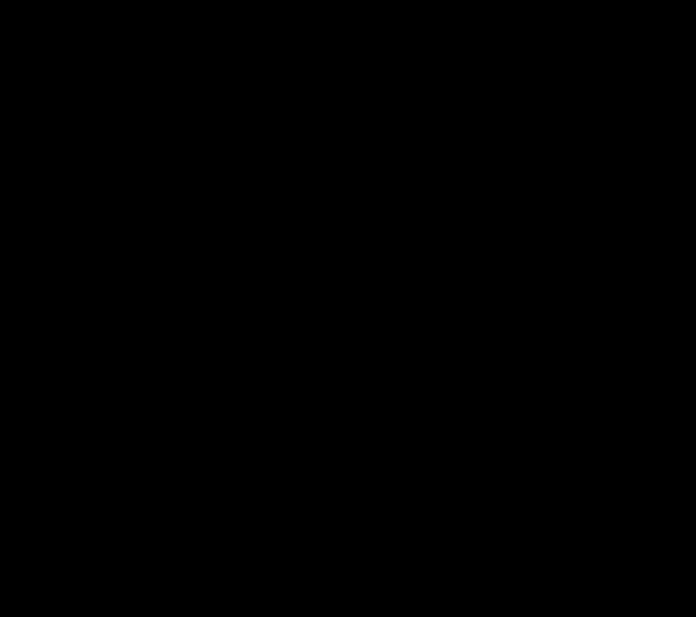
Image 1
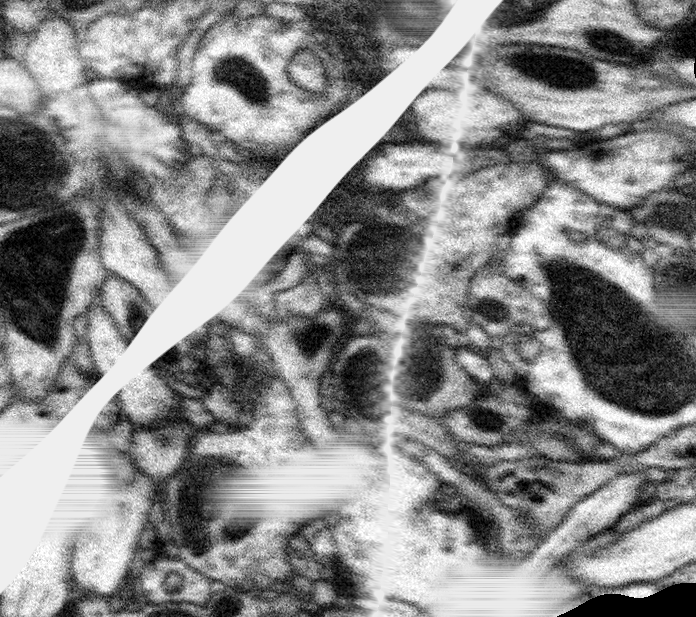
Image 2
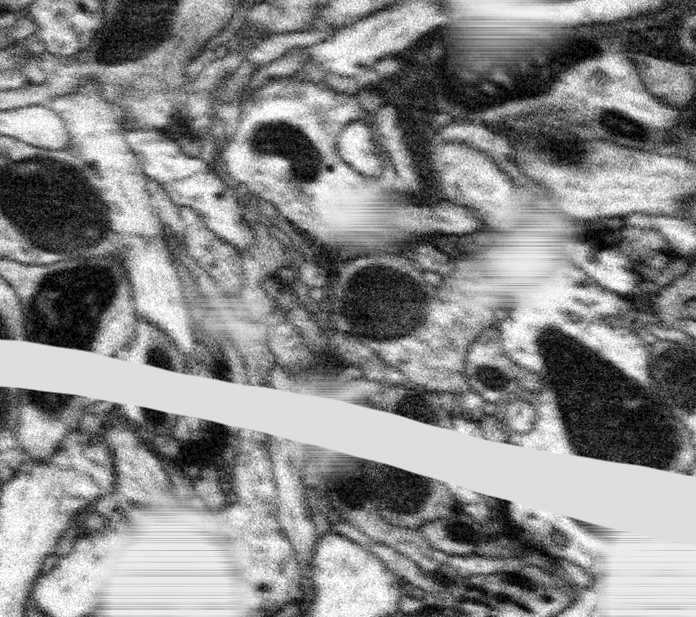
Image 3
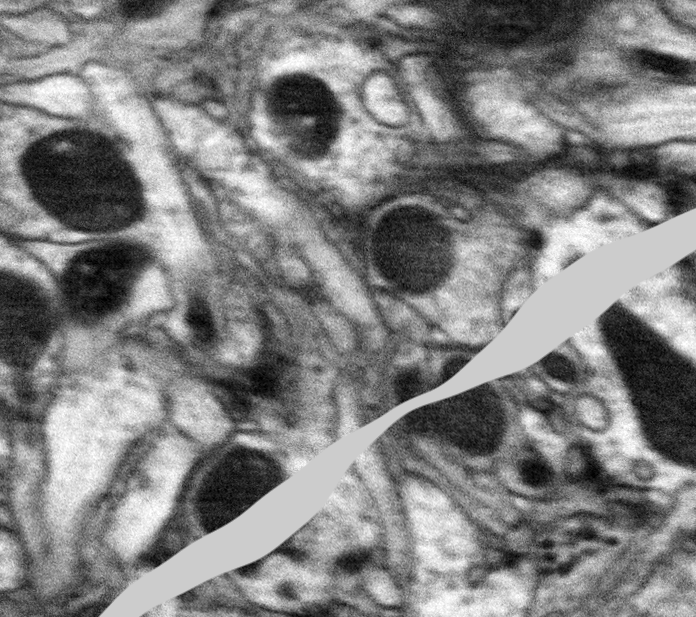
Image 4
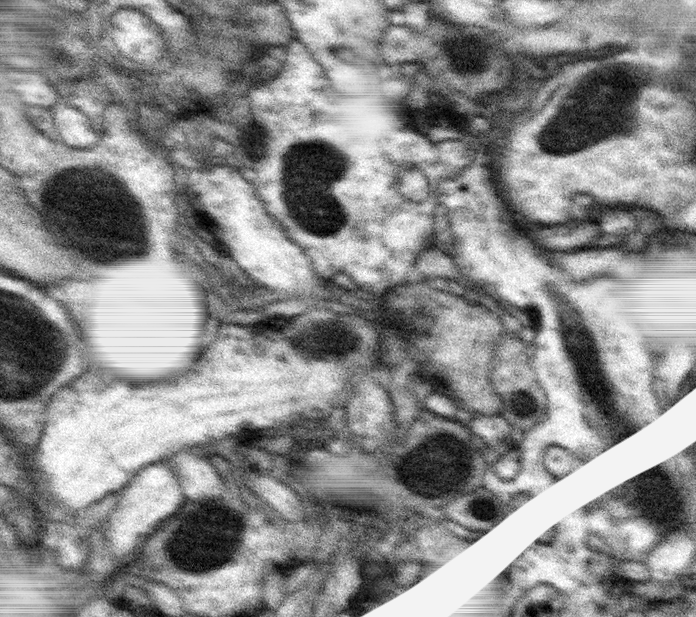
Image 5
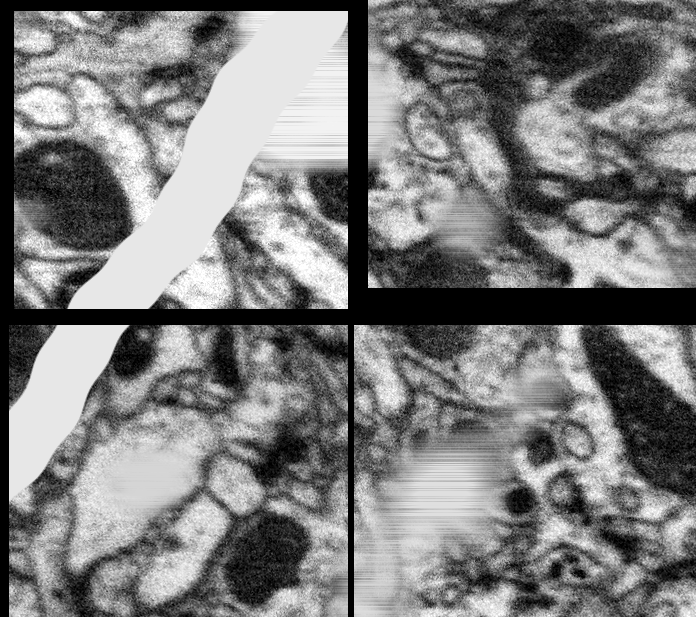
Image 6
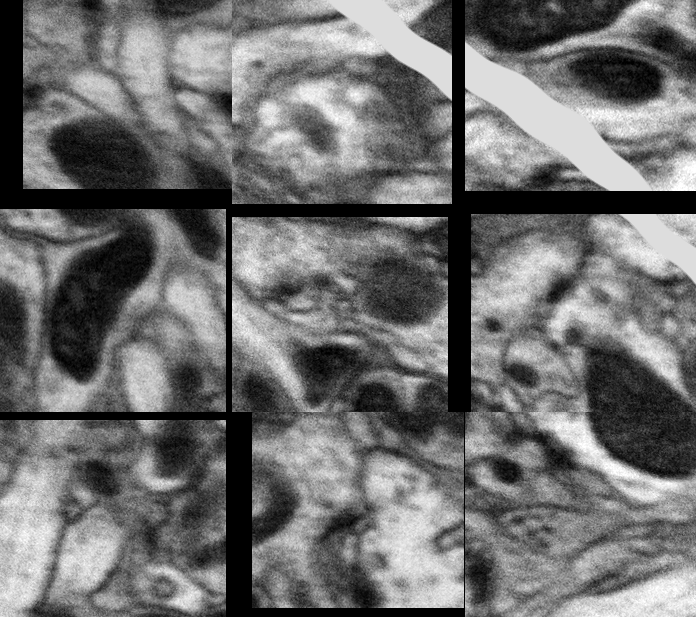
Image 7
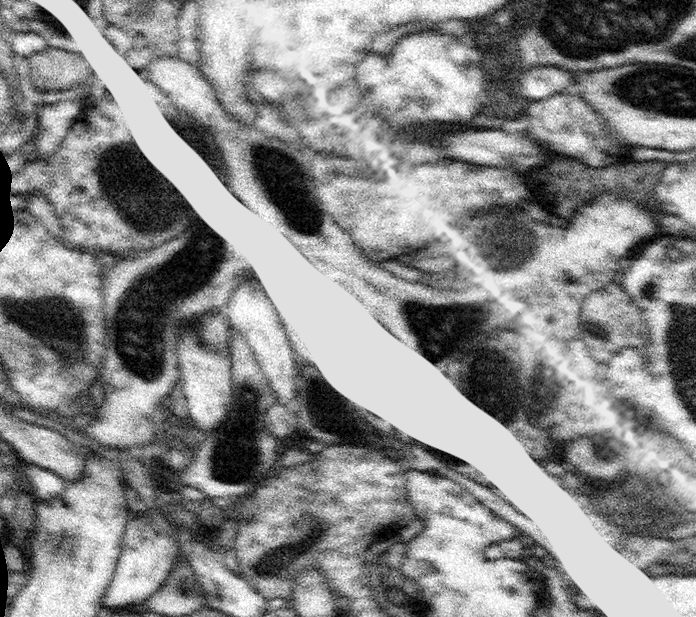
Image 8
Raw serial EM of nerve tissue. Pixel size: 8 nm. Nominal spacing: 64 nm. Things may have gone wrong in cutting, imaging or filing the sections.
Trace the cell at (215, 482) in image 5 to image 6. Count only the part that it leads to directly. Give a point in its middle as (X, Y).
(238, 487)

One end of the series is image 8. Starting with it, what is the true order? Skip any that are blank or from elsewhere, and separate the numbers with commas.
8, 7, 2, 3, 4, 6, 5

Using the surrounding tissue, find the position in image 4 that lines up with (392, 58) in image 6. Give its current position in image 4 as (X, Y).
(349, 30)

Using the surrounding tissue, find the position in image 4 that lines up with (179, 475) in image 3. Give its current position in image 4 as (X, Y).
(232, 400)

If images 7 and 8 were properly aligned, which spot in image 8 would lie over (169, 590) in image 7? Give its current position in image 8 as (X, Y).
(223, 595)

